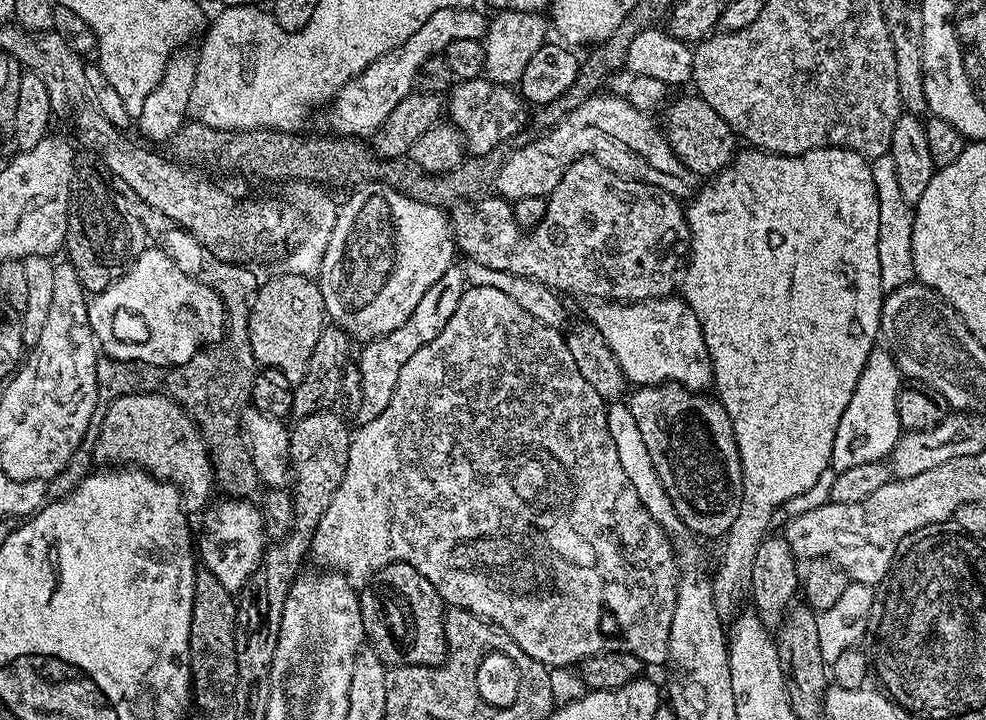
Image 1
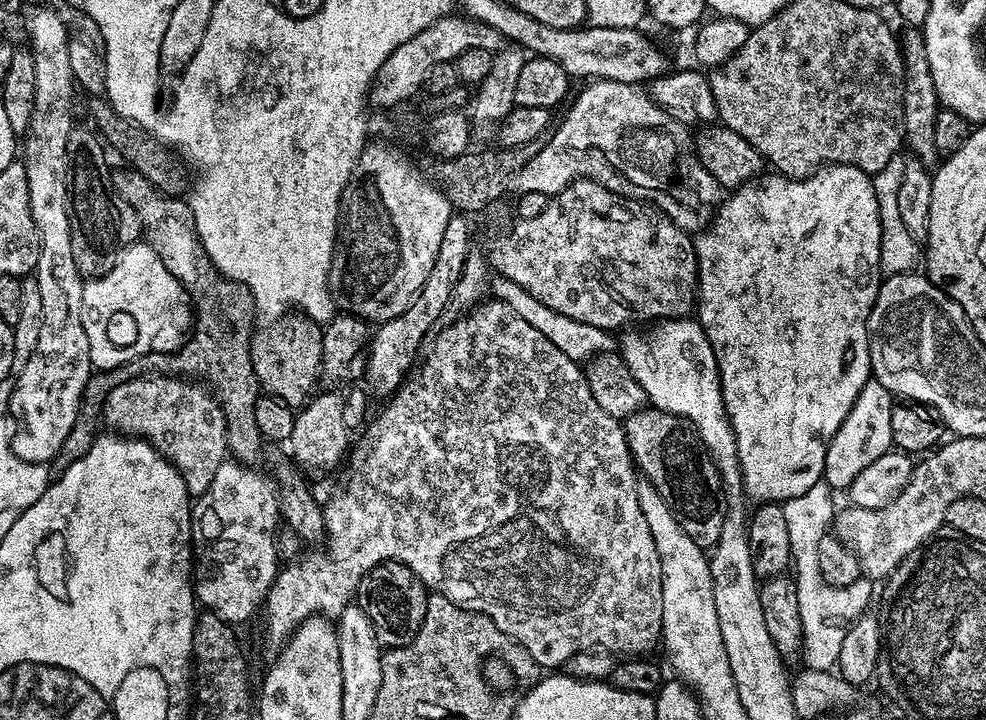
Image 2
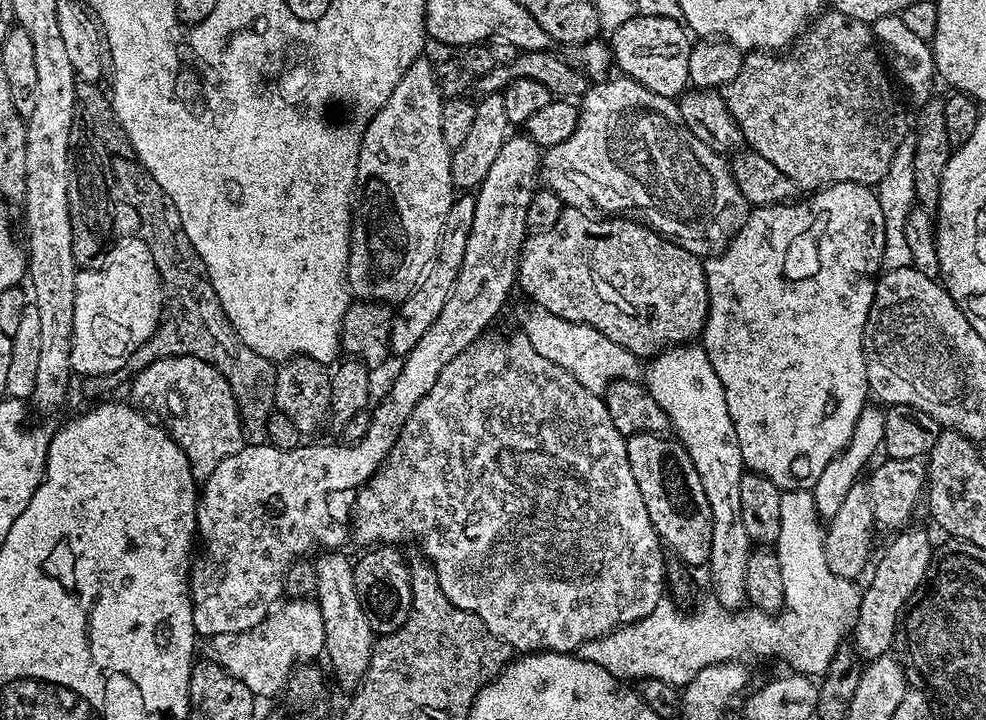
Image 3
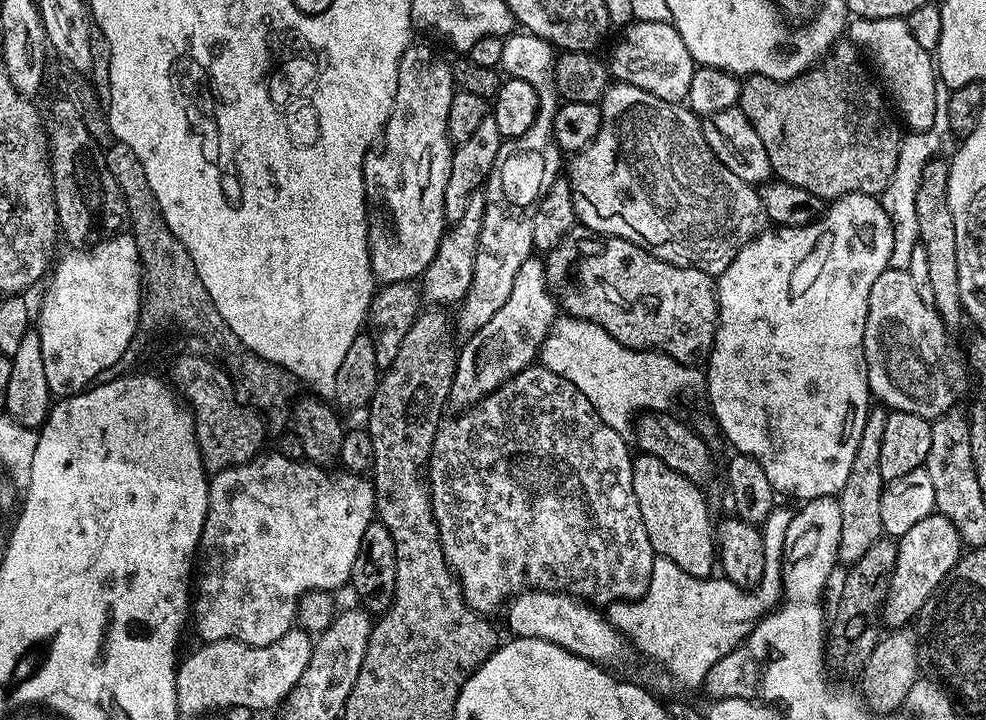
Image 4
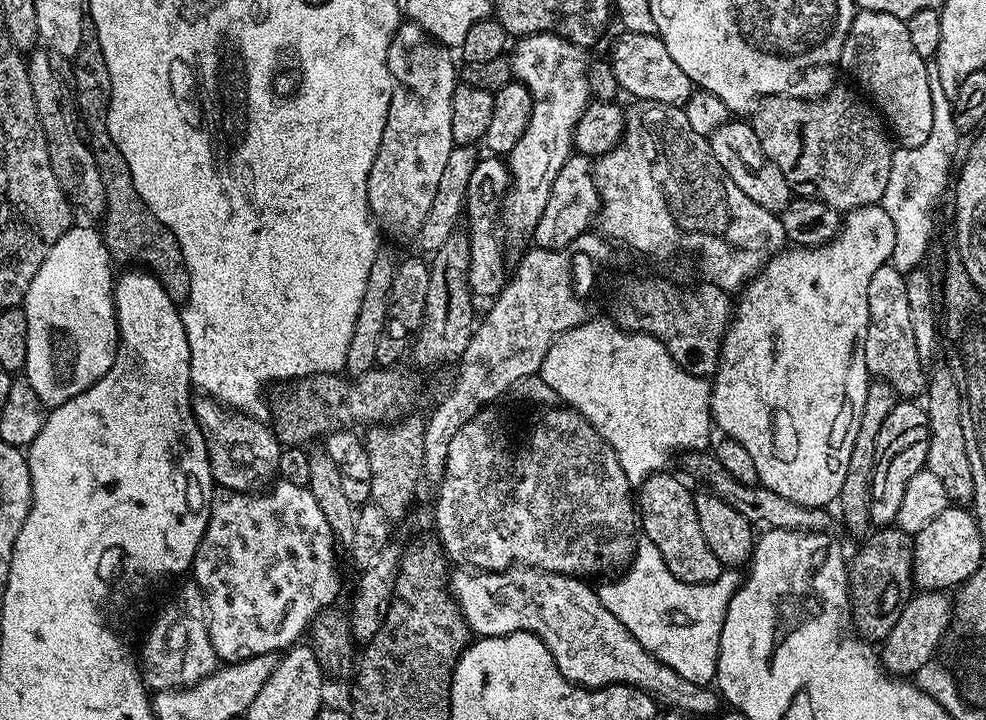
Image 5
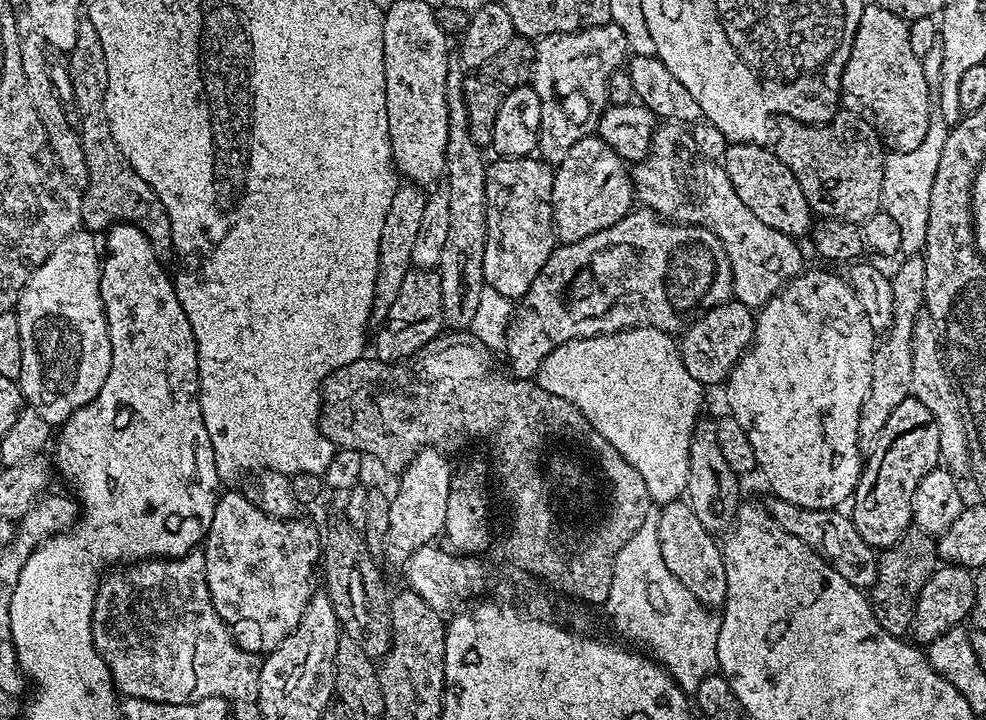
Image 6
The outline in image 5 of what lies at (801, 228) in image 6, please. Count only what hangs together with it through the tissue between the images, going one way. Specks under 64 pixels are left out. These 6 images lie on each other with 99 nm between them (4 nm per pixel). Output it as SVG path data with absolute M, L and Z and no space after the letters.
M729 118L727 122L718 126L710 135L714 158L718 158L718 166L730 174L734 186L751 198L758 206L777 214L783 212L784 208L794 198L792 187L786 182L782 170L766 158L766 150L762 150L762 142L758 134L752 129L751 123L740 118Z

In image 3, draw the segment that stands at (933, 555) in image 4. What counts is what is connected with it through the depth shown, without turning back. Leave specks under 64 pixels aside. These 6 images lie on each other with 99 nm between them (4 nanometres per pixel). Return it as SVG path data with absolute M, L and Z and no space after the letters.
M911 528L904 530L909 530L909 532L901 531L896 534L901 534L901 536L894 537L892 545L885 550L884 557L880 561L878 561L879 559L875 561L870 572L872 581L869 582L868 588L866 584L863 589L860 609L854 625L854 636L856 632L854 651L861 661L876 660L879 656L889 655L893 651L892 643L895 642L896 636L898 640L898 625L901 623L902 613L909 601L917 595L918 589L925 583L926 577L929 575L934 544L928 541L926 533Z

